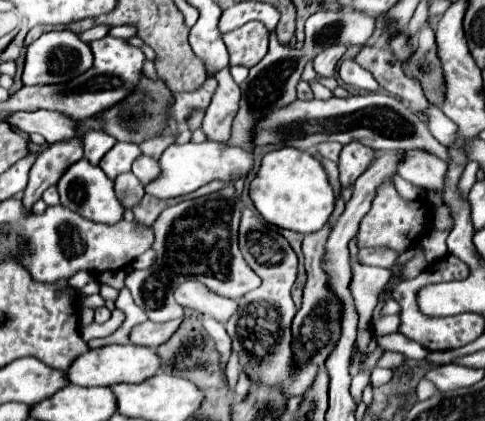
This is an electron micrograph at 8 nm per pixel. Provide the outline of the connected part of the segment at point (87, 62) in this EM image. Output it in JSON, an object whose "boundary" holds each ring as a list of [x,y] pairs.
{"boundary":[[[70,30],[62,32],[48,32],[42,34],[36,42],[32,42],[26,50],[26,60],[24,60],[24,72],[22,72],[22,84],[58,84],[66,82],[84,70],[92,66],[92,52],[90,46],[80,42],[78,34]]]}

